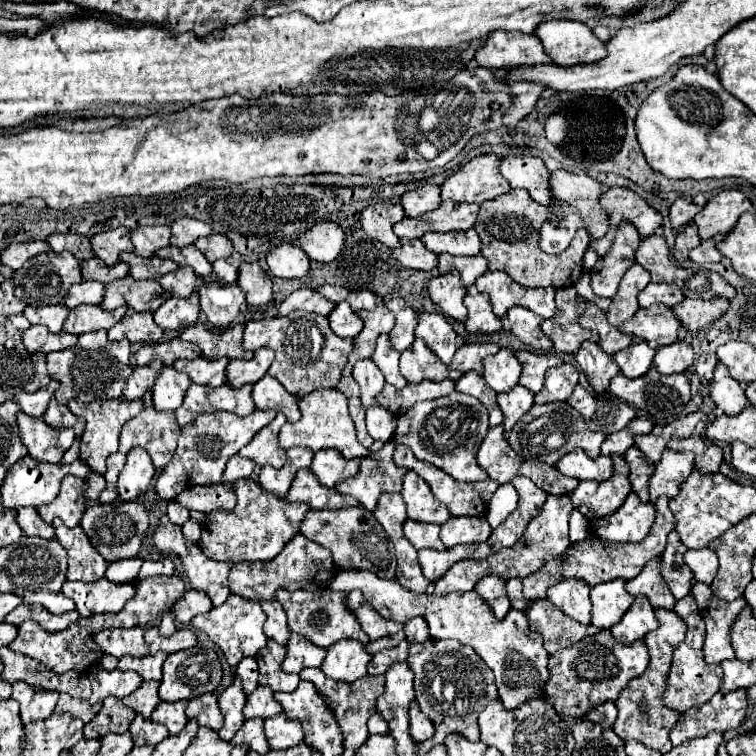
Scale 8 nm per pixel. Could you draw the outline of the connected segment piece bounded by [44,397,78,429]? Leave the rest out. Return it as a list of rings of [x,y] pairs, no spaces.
[[[52,397],[52,399],[50,399],[50,405],[48,405],[48,411],[46,411],[46,415],[44,415],[44,419],[46,419],[48,425],[60,429],[60,427],[74,427],[74,423],[76,423],[78,417],[74,417],[66,405],[58,403],[58,401]]]

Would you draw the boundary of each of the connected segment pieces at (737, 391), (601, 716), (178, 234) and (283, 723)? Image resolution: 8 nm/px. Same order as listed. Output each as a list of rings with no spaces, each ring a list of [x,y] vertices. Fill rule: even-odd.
[[[718,363],[714,371],[714,381],[710,385],[710,397],[726,415],[738,415],[748,403],[742,385],[730,377],[728,369],[722,363]]]
[[[602,703],[594,711],[590,711],[584,719],[592,721],[592,723],[600,723],[602,727],[612,727],[616,721],[616,715],[618,715],[618,711],[616,711],[614,703]]]
[[[182,217],[182,219],[176,219],[172,223],[172,237],[170,237],[170,245],[174,247],[188,247],[192,245],[198,237],[206,237],[210,235],[212,229],[198,221],[198,219],[188,219],[188,217]]]
[[[284,713],[264,721],[270,749],[290,749],[302,741],[302,723],[288,719]]]

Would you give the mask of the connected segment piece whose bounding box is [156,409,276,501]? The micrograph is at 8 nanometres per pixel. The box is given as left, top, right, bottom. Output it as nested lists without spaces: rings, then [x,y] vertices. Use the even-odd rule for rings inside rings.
[[[216,411],[210,415],[200,415],[190,425],[182,427],[182,435],[178,439],[178,449],[168,467],[164,467],[156,481],[156,491],[160,499],[172,501],[178,493],[184,489],[190,489],[194,485],[206,485],[206,483],[218,483],[222,479],[222,471],[226,469],[226,461],[236,455],[250,439],[272,419],[276,417],[276,411],[254,411],[246,417],[230,415],[228,411]]]

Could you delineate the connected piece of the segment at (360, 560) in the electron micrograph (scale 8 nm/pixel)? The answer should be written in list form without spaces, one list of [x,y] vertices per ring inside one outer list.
[[[346,507],[346,509],[332,509],[332,511],[310,509],[306,513],[306,519],[302,521],[300,533],[306,539],[330,549],[334,563],[342,571],[368,569],[384,579],[394,579],[394,571],[396,571],[394,545],[390,543],[390,539],[386,537],[386,531],[382,531],[374,515],[364,507]]]

